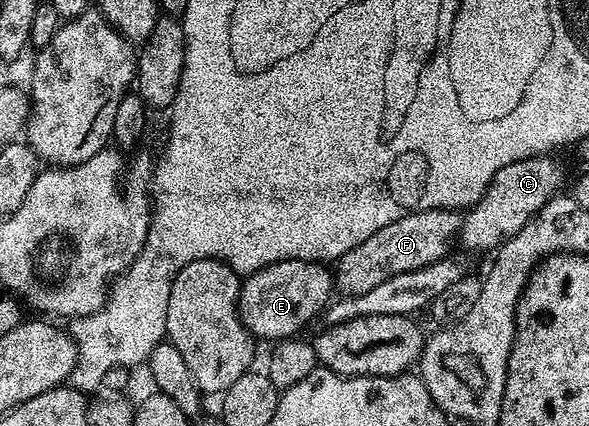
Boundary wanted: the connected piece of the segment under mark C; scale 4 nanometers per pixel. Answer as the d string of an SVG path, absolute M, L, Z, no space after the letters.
M530 156L519 162L509 163L494 175L486 191L462 217L460 223L460 245L469 250L498 249L506 241L518 237L524 226L538 215L556 197L555 193L565 180L562 166L551 156Z

